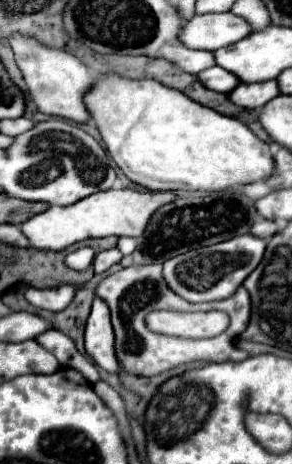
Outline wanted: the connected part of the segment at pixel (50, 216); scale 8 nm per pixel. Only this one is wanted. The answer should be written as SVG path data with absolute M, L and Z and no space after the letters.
M109 189L103 193L95 193L87 199L81 199L69 207L49 207L47 211L27 219L21 223L23 235L29 239L29 247L35 247L39 251L61 251L69 245L93 239L93 237L137 237L129 233L143 233L149 217L153 211L157 211L167 201L173 201L175 195L171 191L135 191L135 189Z

